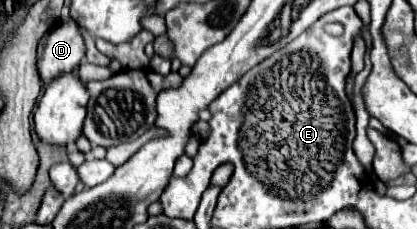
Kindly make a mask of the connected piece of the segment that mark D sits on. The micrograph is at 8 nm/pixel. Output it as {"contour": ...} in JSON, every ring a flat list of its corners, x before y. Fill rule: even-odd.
{"contour":[[74,20,60,22,38,44,36,68,44,88,62,74,74,72,86,54,80,28]]}

